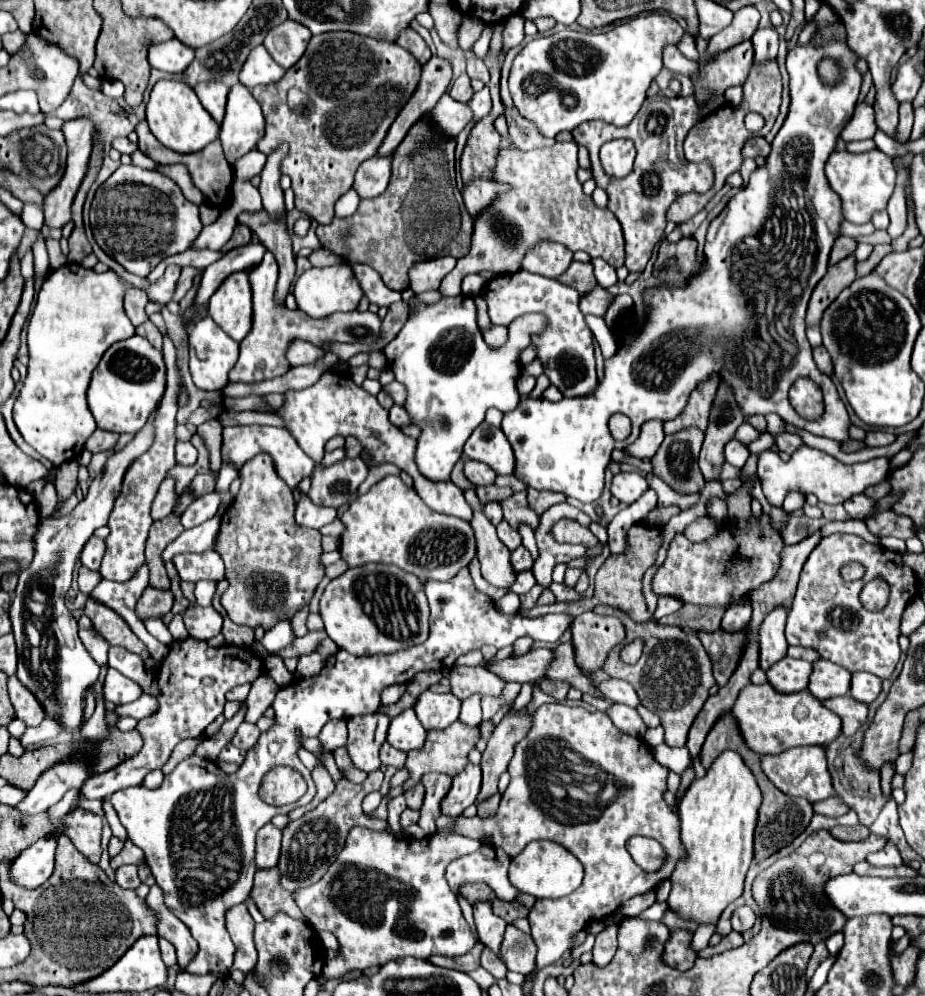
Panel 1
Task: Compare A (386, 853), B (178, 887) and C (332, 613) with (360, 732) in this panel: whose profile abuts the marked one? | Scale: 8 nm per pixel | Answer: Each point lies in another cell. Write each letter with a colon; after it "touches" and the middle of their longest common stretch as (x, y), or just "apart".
A: apart
B: touches (361, 714)
C: apart

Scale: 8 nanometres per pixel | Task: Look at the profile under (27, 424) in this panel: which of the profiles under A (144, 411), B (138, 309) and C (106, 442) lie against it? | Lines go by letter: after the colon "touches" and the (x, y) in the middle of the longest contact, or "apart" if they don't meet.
A: touches (92, 375)
B: touches (123, 304)
C: touches (88, 438)

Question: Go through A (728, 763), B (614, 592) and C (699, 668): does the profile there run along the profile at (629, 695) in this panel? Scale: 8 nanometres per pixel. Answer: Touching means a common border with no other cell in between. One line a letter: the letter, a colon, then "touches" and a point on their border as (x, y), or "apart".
A: apart
B: apart
C: touches (630, 684)

